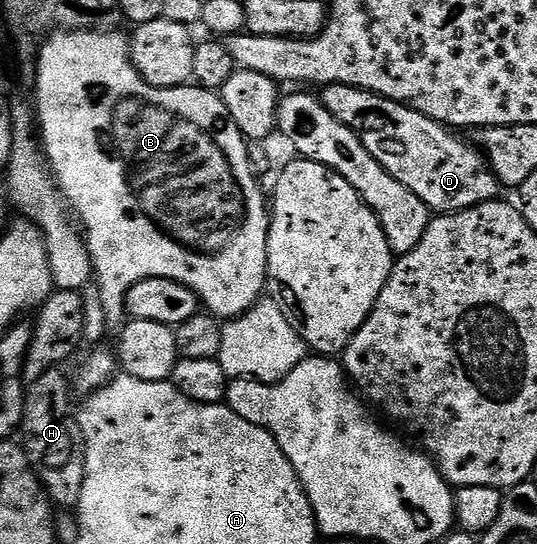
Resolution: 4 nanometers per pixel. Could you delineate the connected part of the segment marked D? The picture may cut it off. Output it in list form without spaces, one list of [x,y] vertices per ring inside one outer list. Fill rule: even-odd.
[[[330,84],[320,93],[321,105],[335,117],[343,126],[347,126],[363,142],[363,146],[377,159],[379,166],[387,170],[411,194],[419,194],[428,206],[430,213],[448,214],[462,212],[474,208],[477,204],[486,204],[489,200],[496,200],[499,196],[497,176],[489,168],[489,161],[481,154],[476,143],[464,140],[464,135],[458,134],[454,129],[441,124],[437,120],[425,116],[416,108],[400,100],[389,100],[374,92],[364,92],[361,88],[352,88],[349,84]]]

